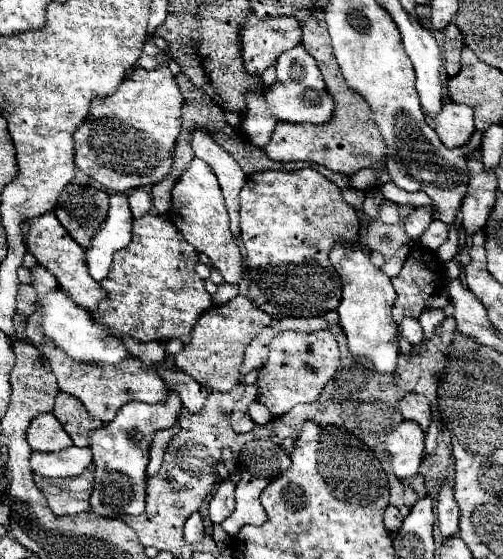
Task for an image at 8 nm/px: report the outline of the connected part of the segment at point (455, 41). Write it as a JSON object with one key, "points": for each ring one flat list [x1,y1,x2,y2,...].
{"points":[[450,24,446,26,444,30,444,68,446,68,446,74,448,76,454,76,458,74,460,70,460,50,464,46,464,38,462,38,462,32,458,30,456,24]]}

